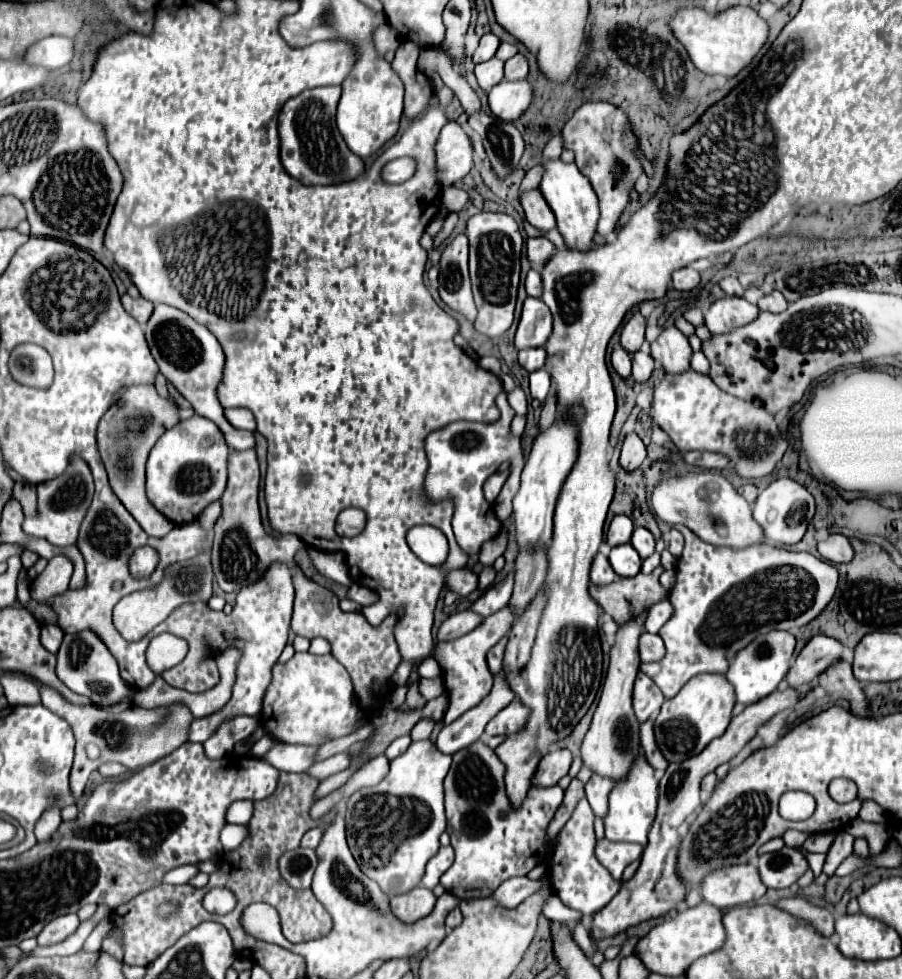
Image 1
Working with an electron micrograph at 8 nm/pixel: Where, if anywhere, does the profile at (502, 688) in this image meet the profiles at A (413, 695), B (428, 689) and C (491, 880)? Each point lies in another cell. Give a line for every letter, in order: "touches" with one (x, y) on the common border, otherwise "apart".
A: apart
B: apart
C: touches (467, 746)

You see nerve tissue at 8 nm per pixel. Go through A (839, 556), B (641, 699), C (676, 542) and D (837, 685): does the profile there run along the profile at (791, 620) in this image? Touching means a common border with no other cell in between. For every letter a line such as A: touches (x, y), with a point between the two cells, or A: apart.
A: touches (827, 560)
B: touches (654, 682)
C: touches (683, 539)
D: apart

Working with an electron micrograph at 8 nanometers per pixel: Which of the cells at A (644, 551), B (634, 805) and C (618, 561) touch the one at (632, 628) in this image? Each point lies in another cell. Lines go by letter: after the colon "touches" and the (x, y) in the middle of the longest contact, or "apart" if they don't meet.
A: apart
B: touches (629, 768)
C: apart

